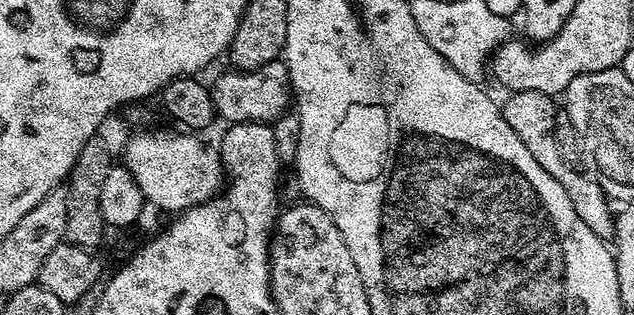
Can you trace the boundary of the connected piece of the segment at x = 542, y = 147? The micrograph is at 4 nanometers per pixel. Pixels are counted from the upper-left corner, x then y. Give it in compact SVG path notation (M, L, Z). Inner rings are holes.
M521 91L520 93L512 92L507 102L502 102L503 118L509 127L513 127L513 135L525 143L525 148L529 150L529 155L541 163L544 171L549 171L561 187L565 187L565 195L569 195L569 203L573 203L573 211L577 211L581 223L593 231L605 242L610 242L615 236L616 214L611 214L612 202L609 200L607 193L599 186L598 180L594 176L586 177L588 174L582 169L575 169L561 155L561 147L555 138L555 115L557 106L556 98L550 93L541 91Z

